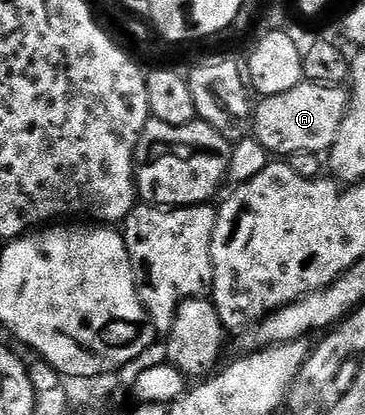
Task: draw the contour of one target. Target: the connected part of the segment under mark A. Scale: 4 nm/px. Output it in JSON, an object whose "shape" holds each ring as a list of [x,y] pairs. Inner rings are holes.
{"shape":[[[302,79],[290,90],[262,96],[254,104],[251,133],[273,155],[288,155],[295,151],[327,151],[339,131],[346,104],[347,93],[344,88],[333,83]]]}

